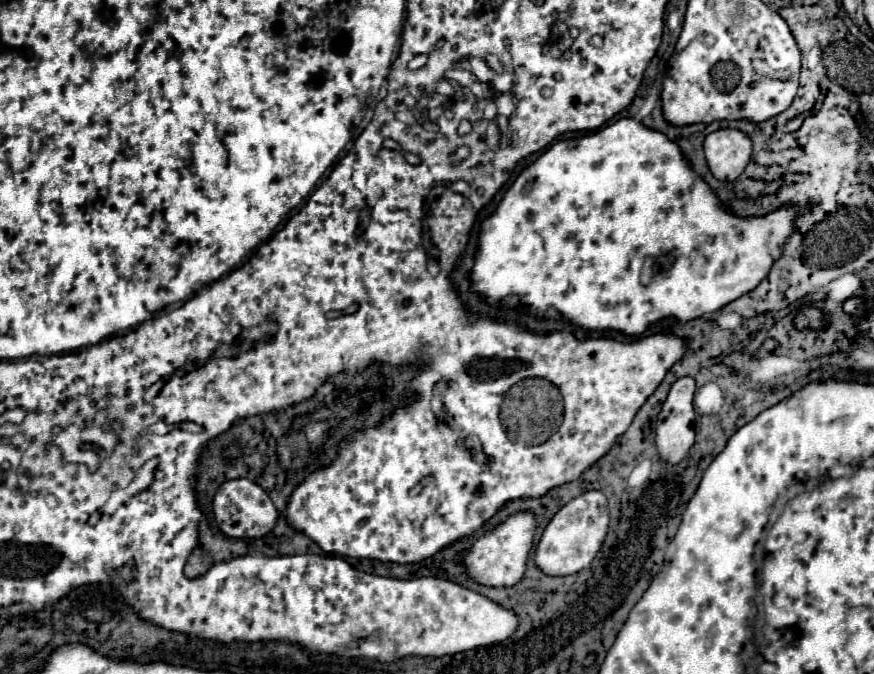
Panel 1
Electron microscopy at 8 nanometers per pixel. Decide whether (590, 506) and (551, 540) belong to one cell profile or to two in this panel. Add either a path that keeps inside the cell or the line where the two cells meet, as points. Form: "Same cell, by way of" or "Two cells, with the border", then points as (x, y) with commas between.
Same cell, by way of (572, 535)

